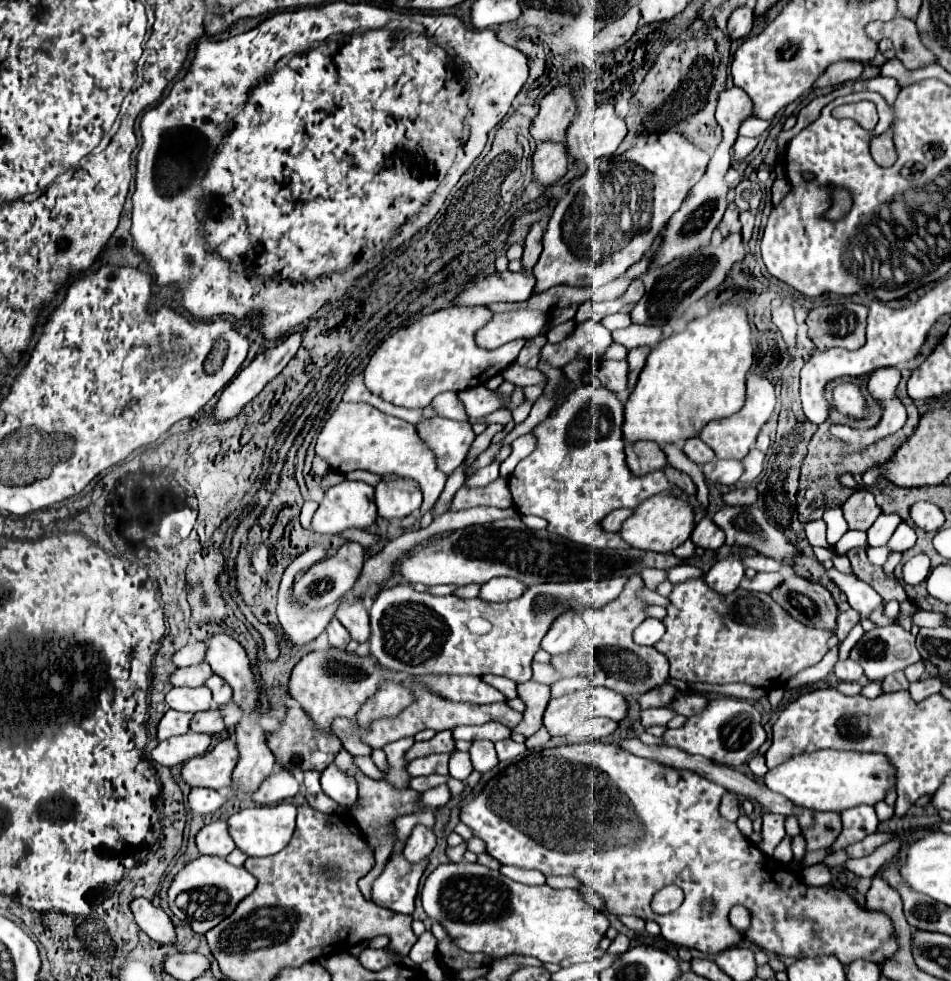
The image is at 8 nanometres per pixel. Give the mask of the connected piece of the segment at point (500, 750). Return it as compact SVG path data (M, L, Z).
M502 739L502 741L496 741L496 753L498 753L500 761L506 761L506 759L514 761L526 753L526 745L516 743L512 739Z

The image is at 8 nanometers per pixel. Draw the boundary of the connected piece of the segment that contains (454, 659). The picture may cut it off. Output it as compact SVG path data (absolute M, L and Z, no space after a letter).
M624 577L612 579L584 579L576 583L542 583L532 585L524 591L522 597L506 603L490 603L476 599L460 599L456 595L436 597L430 593L418 593L412 585L394 585L384 587L370 609L370 655L386 669L402 671L408 675L502 675L514 683L524 683L532 679L532 657L540 649L540 641L546 635L550 623L572 607L602 607L608 601L616 599L624 587Z

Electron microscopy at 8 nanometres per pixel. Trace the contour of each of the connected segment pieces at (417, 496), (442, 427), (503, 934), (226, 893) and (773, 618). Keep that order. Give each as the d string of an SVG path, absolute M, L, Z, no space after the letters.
M382 477L376 485L376 505L378 515L384 519L400 519L422 505L420 485L412 479L392 479Z
M432 417L420 423L418 435L436 453L438 469L450 475L468 455L474 441L474 431L468 421L452 421L446 417Z
M468 861L438 865L424 883L422 907L432 921L446 929L458 949L468 953L484 953L492 959L506 955L530 955L542 963L560 963L564 957L572 957L596 947L610 927L608 917L586 903L578 889L552 889L546 883L524 885L504 877L500 871L492 871L484 865Z
M202 855L186 863L172 879L168 887L168 905L180 921L186 921L192 927L194 933L206 933L230 917L234 907L256 889L256 883L256 877L250 875L244 867L234 867L222 857Z
M702 577L676 583L668 595L666 617L662 619L666 633L654 645L670 661L670 677L682 681L702 681L702 683L746 683L760 689L776 689L794 677L798 671L816 665L828 653L828 639L834 631L812 629L796 621L788 611L772 601L770 595L752 593L736 589L734 593L720 595L708 587Z

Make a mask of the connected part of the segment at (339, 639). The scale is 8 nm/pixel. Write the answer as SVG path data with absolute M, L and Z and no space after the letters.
M332 619L326 627L326 635L328 635L328 641L332 647L346 647L348 641L350 641L350 633L344 629L344 625L338 621L338 619Z

